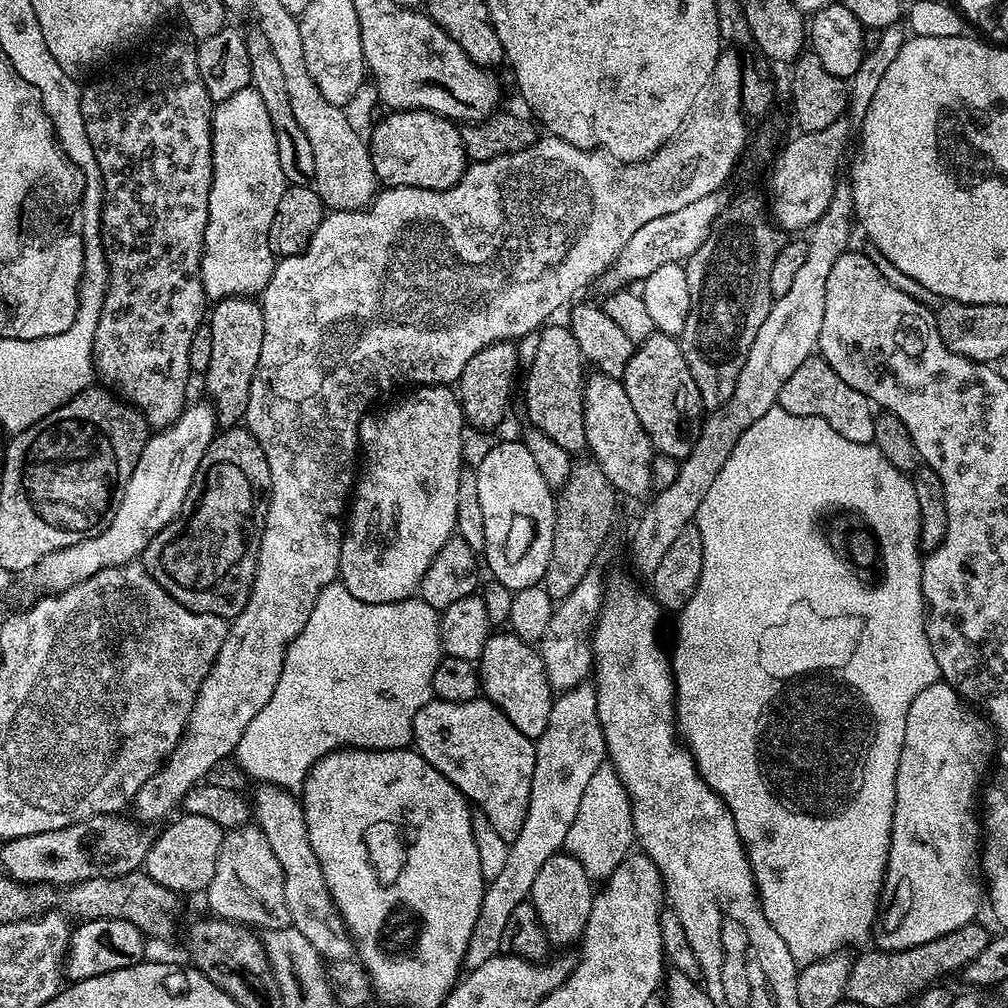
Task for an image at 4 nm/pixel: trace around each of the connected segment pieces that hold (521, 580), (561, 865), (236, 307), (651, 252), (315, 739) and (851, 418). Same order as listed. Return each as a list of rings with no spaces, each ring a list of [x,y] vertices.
[[[519,439],[504,440],[496,444],[480,460],[474,473],[478,506],[482,506],[485,548],[483,563],[492,573],[491,579],[506,586],[513,594],[535,584],[540,584],[548,573],[556,533],[556,496],[553,488],[542,478],[542,470],[534,463],[534,454]]]
[[[561,850],[546,858],[542,870],[538,870],[538,878],[534,878],[530,902],[538,910],[538,918],[546,930],[549,945],[575,945],[583,937],[594,895],[592,885],[594,880],[588,876],[582,862],[568,852]]]
[[[228,296],[211,305],[210,323],[214,343],[210,349],[210,366],[202,373],[202,380],[208,387],[207,399],[216,409],[217,421],[224,426],[236,426],[243,421],[258,354],[262,354],[264,309],[247,296]]]
[[[723,191],[715,192],[704,198],[698,198],[695,202],[690,202],[689,205],[676,210],[673,214],[662,215],[661,218],[646,222],[622,248],[612,265],[600,274],[598,285],[600,284],[604,290],[603,293],[609,294],[621,290],[631,285],[630,282],[643,282],[661,266],[687,261],[709,236],[714,223],[727,207],[728,198],[724,195]]]
[[[333,582],[318,594],[314,602],[314,610],[310,610],[310,618],[306,626],[290,642],[286,650],[286,658],[282,666],[282,674],[278,678],[278,686],[274,686],[274,694],[254,718],[250,718],[250,726],[242,734],[234,753],[234,760],[240,763],[240,768],[248,776],[253,776],[256,782],[265,784],[277,784],[280,788],[296,790],[303,785],[308,777],[308,772],[326,754],[342,748],[367,748],[374,752],[390,750],[391,748],[407,748],[413,743],[412,731],[414,730],[414,718],[422,706],[430,703],[434,697],[432,695],[432,683],[434,682],[434,670],[438,662],[442,659],[442,649],[440,647],[440,617],[437,609],[432,608],[426,601],[413,598],[410,600],[399,600],[398,602],[386,602],[385,604],[371,604],[362,602],[346,590],[346,586],[339,582]]]
[[[819,354],[809,356],[806,362],[802,362],[802,366],[798,366],[798,370],[794,370],[794,374],[790,374],[790,378],[786,378],[786,382],[782,382],[778,407],[795,416],[822,418],[830,422],[830,426],[838,430],[842,438],[850,438],[850,442],[871,444],[874,438],[877,413],[872,401],[858,394],[854,386],[846,386],[846,382],[834,374],[834,370]]]

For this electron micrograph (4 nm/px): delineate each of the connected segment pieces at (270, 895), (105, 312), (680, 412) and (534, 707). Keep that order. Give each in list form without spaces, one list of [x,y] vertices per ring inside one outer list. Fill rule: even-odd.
[[[255,823],[225,831],[218,850],[218,866],[214,868],[214,878],[206,889],[207,896],[208,908],[212,911],[209,913],[213,917],[256,930],[285,927],[288,907],[282,866],[278,866],[278,858],[274,858],[266,834]]]
[[[168,44],[161,52],[153,54],[141,64],[132,64],[105,80],[84,84],[80,93],[82,122],[94,150],[94,158],[100,167],[104,183],[104,201],[100,207],[100,242],[104,245],[104,258],[108,261],[108,289],[104,292],[102,310],[98,318],[98,330],[94,330],[92,362],[94,372],[109,389],[115,390],[131,407],[144,413],[152,430],[169,428],[184,413],[189,403],[188,376],[193,375],[190,366],[190,338],[198,326],[206,320],[206,297],[200,277],[200,259],[204,253],[204,231],[208,221],[208,199],[212,185],[212,109],[214,102],[208,97],[206,86],[198,74],[195,47],[188,44]]]
[[[652,331],[644,341],[635,345],[632,357],[626,362],[622,383],[626,390],[626,398],[630,398],[630,406],[634,406],[634,414],[638,414],[638,422],[642,422],[642,430],[646,430],[653,449],[659,455],[669,456],[677,462],[688,457],[694,433],[702,420],[702,401],[698,382],[694,382],[694,374],[690,374],[690,366],[686,366],[679,339],[664,332]]]
[[[496,630],[489,635],[486,646],[482,646],[478,671],[483,695],[500,708],[502,714],[506,714],[506,718],[526,734],[526,738],[534,742],[539,740],[550,722],[554,699],[539,651],[511,630]]]

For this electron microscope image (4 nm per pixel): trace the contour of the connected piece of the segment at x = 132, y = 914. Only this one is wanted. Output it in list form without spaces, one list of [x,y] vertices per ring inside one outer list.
[[[143,870],[127,872],[125,876],[96,876],[80,884],[71,885],[64,896],[63,911],[81,921],[97,920],[109,916],[115,920],[129,920],[138,926],[145,937],[168,936],[176,928],[176,915],[180,912],[181,897],[166,886],[154,882]]]

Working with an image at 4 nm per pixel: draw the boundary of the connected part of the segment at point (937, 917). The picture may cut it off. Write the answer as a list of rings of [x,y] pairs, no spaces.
[[[937,682],[926,686],[926,690],[922,690],[922,694],[918,694],[918,698],[914,698],[914,702],[910,705],[910,714],[906,714],[906,734],[902,742],[902,754],[898,758],[888,869],[884,871],[884,887],[878,901],[878,915],[874,925],[875,947],[879,951],[901,952],[907,948],[932,942],[934,938],[940,938],[942,934],[950,934],[950,930],[958,930],[962,926],[973,923],[979,917],[976,915],[980,912],[980,896],[982,900],[982,820],[978,815],[978,793],[981,791],[990,758],[995,757],[997,751],[998,736],[991,723],[948,684]]]

